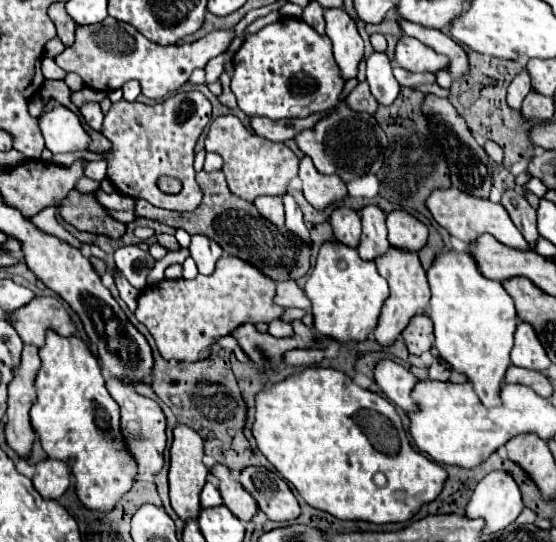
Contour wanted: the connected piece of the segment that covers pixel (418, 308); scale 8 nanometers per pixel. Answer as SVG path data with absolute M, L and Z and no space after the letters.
M390 246L386 254L382 254L382 258L376 258L374 260L376 266L378 266L378 272L388 280L390 284L390 296L386 298L384 302L384 308L382 308L382 314L380 314L380 320L378 320L378 326L376 326L376 332L374 332L374 338L380 342L380 344L392 344L400 332L406 328L408 320L414 316L414 314L424 314L426 306L428 306L428 300L430 300L430 286L428 286L428 280L426 280L426 272L418 260L418 254L416 252L410 252L410 250L402 250L402 248L396 248L396 246Z

